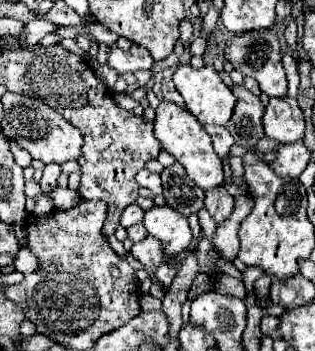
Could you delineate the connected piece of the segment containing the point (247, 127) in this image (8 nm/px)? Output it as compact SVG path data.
M234 86L232 92L238 98L238 102L236 102L234 114L232 114L230 122L226 124L226 128L230 130L230 134L234 136L238 146L252 150L256 146L256 142L260 138L264 138L264 130L262 130L264 106L258 96L254 96L250 90L246 90L242 86Z

